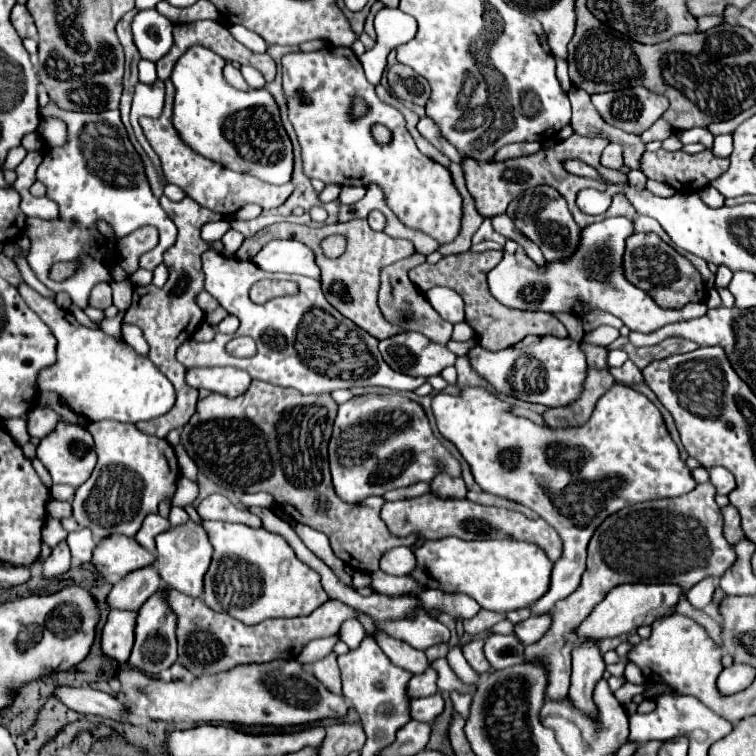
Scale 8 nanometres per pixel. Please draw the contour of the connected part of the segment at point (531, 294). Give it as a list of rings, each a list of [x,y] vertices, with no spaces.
[[[625,216],[605,218],[581,230],[577,250],[557,262],[537,266],[527,254],[505,254],[503,260],[487,274],[489,290],[501,304],[517,310],[541,310],[541,312],[569,312],[587,314],[589,310],[603,310],[617,316],[629,330],[653,332],[665,324],[685,322],[699,318],[707,312],[707,304],[685,304],[677,310],[665,310],[641,288],[633,286],[625,278],[623,254],[625,240],[635,232],[633,220]]]

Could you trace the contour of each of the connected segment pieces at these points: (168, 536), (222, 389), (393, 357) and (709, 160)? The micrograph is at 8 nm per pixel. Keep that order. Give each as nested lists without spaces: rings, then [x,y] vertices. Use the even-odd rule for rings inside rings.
[[[189,520],[189,524],[183,524],[179,528],[171,528],[169,532],[159,534],[155,542],[157,542],[155,568],[159,576],[165,580],[165,584],[173,590],[179,590],[185,596],[199,598],[203,594],[203,578],[211,564],[211,554],[213,554],[213,548],[209,544],[209,538],[203,526]]]
[[[193,368],[185,380],[193,388],[207,388],[227,398],[241,396],[251,384],[251,376],[239,368]]]
[[[401,332],[401,334],[395,334],[387,340],[381,340],[379,342],[379,352],[383,354],[383,360],[397,372],[401,374],[409,374],[409,376],[435,376],[435,374],[441,374],[443,368],[447,366],[453,366],[457,356],[447,348],[447,346],[441,346],[441,344],[435,344],[431,340],[427,340],[423,334],[419,332]]]
[[[663,148],[655,152],[645,152],[641,156],[641,166],[639,170],[647,176],[647,178],[657,178],[659,182],[669,184],[671,188],[675,188],[677,192],[699,192],[701,188],[709,186],[711,180],[719,178],[725,170],[728,170],[730,160],[723,160],[723,158],[715,158],[712,150],[705,149],[694,155],[687,154],[682,150],[676,152],[669,152]]]

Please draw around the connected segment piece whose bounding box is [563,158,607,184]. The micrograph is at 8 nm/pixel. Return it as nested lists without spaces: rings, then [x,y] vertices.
[[[575,158],[575,160],[565,160],[565,162],[563,162],[563,168],[565,168],[569,174],[587,176],[587,178],[591,178],[591,180],[599,180],[599,182],[607,184],[607,180],[603,180],[603,176],[601,176],[601,172],[599,172],[597,168],[589,166],[587,162],[583,162],[583,160],[579,160],[579,158]]]

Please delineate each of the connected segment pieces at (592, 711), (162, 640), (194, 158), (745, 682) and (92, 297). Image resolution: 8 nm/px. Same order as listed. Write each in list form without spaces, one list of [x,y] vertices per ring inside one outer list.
[[[585,640],[573,648],[573,674],[569,698],[579,712],[583,712],[595,722],[599,720],[599,712],[591,694],[595,684],[601,680],[603,672],[605,672],[603,656],[599,654],[599,646],[595,642]]]
[[[155,592],[139,610],[137,614],[137,626],[135,626],[135,646],[129,656],[129,666],[149,674],[157,676],[165,668],[169,668],[177,660],[177,638],[175,638],[175,616],[171,616],[171,610],[167,604],[163,604],[163,592]]]
[[[167,80],[165,82],[165,108],[163,108],[161,116],[159,118],[139,118],[139,124],[143,128],[145,138],[149,140],[151,148],[157,152],[157,156],[163,164],[163,172],[165,172],[167,182],[177,184],[189,198],[193,198],[201,206],[205,206],[213,212],[219,212],[223,216],[235,214],[245,204],[259,204],[263,210],[271,210],[271,208],[281,206],[289,198],[291,184],[271,186],[267,182],[255,180],[253,176],[243,176],[243,174],[231,172],[231,170],[223,168],[221,164],[215,164],[207,158],[201,158],[197,152],[191,152],[191,148],[187,148],[179,140],[177,132],[173,130],[171,108],[173,108],[173,84],[171,84],[171,80]]]
[[[733,664],[725,668],[717,678],[717,690],[723,692],[723,696],[731,696],[735,692],[741,692],[751,684],[755,678],[755,670],[747,664]]]
[[[99,282],[91,294],[89,294],[89,306],[105,310],[111,306],[111,284],[109,282]]]

